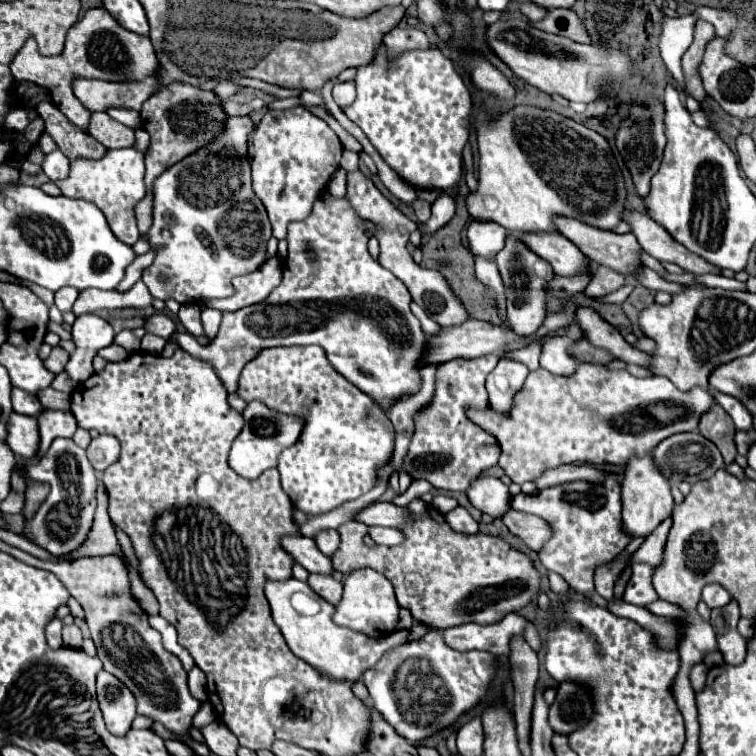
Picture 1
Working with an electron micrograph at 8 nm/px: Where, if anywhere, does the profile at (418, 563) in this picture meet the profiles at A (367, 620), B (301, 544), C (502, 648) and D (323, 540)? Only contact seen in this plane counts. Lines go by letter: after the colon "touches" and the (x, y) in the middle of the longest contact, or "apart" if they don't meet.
A: touches (385, 578)
B: touches (332, 563)
C: touches (479, 623)
D: touches (339, 542)

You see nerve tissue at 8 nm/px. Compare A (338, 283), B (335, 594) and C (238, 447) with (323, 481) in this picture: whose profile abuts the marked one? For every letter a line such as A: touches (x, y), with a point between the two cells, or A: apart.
A: touches (328, 361)
B: apart
C: touches (283, 414)

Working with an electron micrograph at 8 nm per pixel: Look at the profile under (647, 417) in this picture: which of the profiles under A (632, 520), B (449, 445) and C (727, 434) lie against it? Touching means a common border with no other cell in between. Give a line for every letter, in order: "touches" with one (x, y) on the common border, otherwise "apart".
A: touches (636, 456)
B: touches (485, 429)
C: touches (703, 414)

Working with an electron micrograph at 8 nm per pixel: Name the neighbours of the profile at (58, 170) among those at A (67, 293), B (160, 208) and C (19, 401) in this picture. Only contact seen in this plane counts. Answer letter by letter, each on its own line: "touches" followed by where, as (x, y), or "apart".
A: apart
B: apart
C: apart

